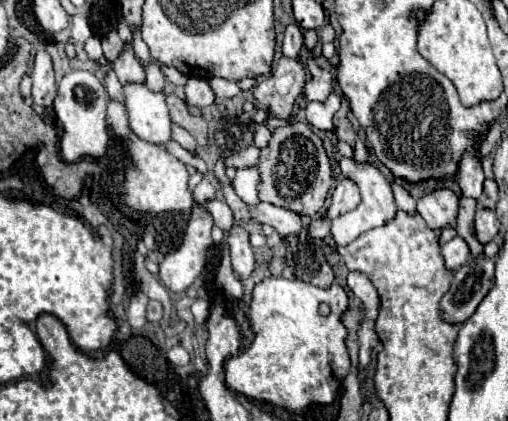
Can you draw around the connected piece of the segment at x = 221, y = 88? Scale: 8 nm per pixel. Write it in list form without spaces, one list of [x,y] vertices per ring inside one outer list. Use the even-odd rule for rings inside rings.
[[[211,78],[209,86],[219,98],[233,98],[241,92],[237,82],[231,82],[231,80],[225,80],[225,78]]]

